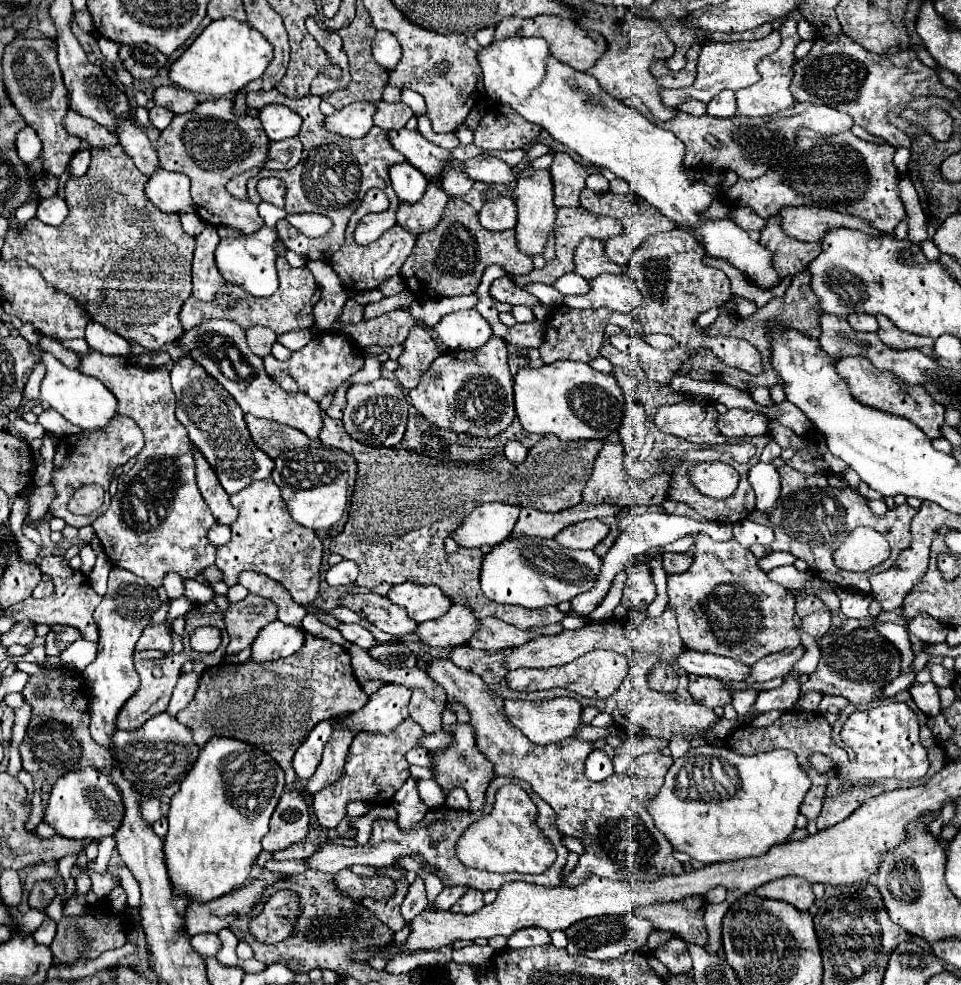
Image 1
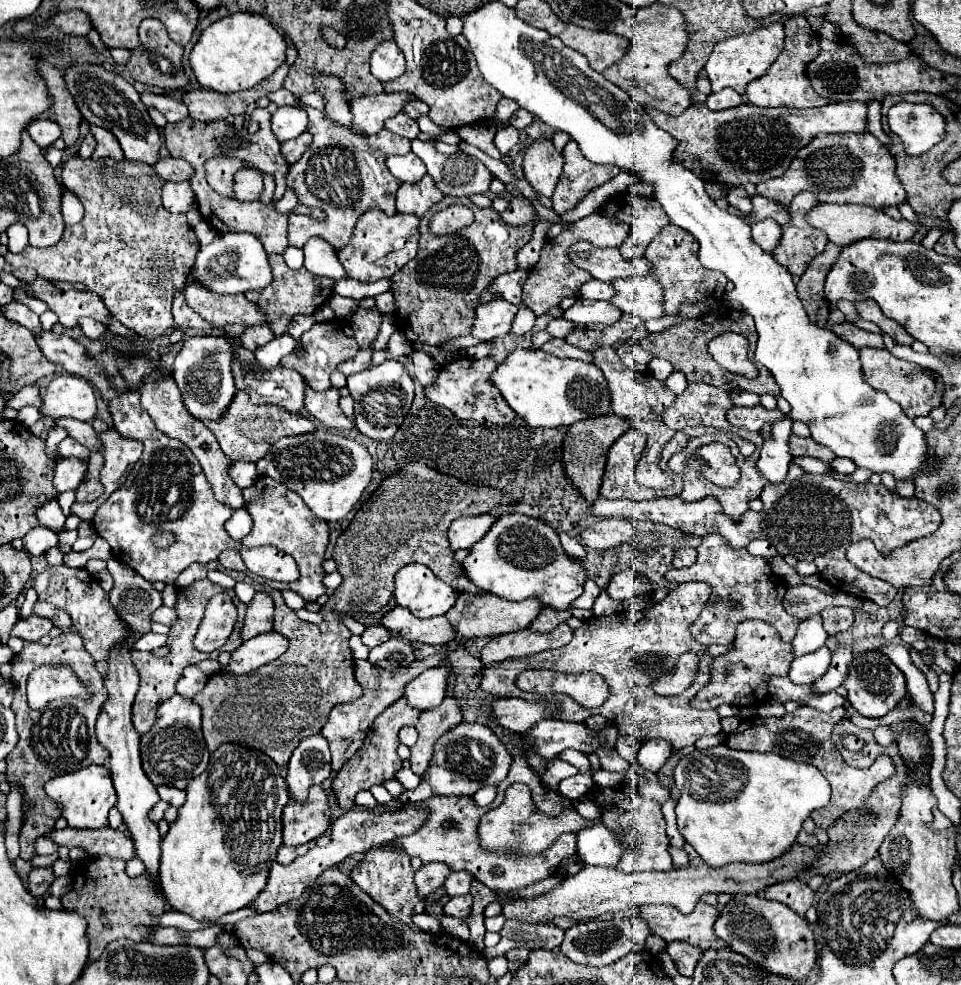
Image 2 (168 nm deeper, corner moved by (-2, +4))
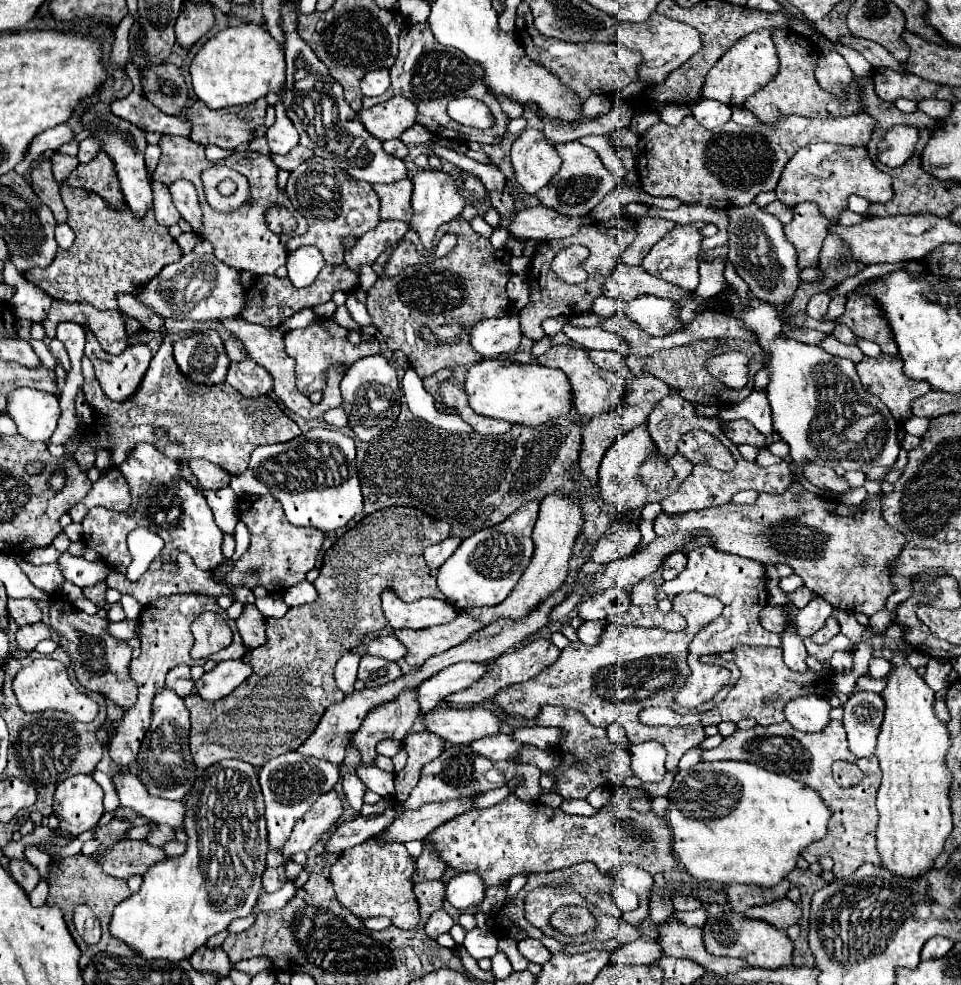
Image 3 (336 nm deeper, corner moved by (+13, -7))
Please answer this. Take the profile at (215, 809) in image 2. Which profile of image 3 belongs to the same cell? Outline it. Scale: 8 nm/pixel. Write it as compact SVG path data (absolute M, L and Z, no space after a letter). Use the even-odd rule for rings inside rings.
M221 760L201 772L185 802L185 854L167 856L143 876L139 892L115 906L111 934L139 950L145 960L189 958L213 934L253 910L269 850L265 802L257 772L241 760Z

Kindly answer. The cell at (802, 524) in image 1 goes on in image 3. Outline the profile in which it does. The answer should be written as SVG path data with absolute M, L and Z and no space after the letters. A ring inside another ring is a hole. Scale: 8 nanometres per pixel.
M793 482L787 492L783 494L761 494L757 502L753 504L723 504L717 508L705 508L705 510L691 510L683 514L665 514L661 512L655 518L655 534L665 536L665 534L705 534L711 540L711 546L717 546L721 552L731 552L739 554L751 560L757 560L765 566L771 564L787 564L793 568L795 574L799 574L805 582L805 586L815 592L817 596L825 598L831 606L841 608L841 610L855 610L863 612L867 616L873 616L877 610L885 606L887 596L893 592L891 578L889 578L889 562L897 558L897 554L903 550L905 536L891 528L883 518L881 518L881 498L883 494L877 496L867 496L859 508L845 506L841 500L831 500L817 496L801 486L801 482Z

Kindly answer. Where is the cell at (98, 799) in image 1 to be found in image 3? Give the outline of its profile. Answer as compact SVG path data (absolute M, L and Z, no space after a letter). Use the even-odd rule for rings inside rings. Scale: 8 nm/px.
M77 774L77 776L71 776L65 782L61 782L55 790L53 800L55 800L53 810L55 810L55 816L59 818L59 828L73 836L79 836L85 830L93 828L99 822L99 818L105 814L103 812L103 790L89 774Z

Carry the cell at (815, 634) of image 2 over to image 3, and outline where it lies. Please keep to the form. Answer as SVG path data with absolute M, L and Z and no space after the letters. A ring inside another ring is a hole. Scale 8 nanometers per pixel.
M813 598L795 616L799 638L805 640L805 638L813 636L825 624L825 620L831 616L831 612L833 612L833 606L829 606L829 602L825 602L823 598Z

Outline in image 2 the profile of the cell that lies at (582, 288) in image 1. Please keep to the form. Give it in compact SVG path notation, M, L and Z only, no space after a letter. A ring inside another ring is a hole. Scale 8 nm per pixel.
M592 279L580 287L584 299L596 299L596 301L610 301L612 295L616 295L616 289L612 283L604 283L598 279Z

